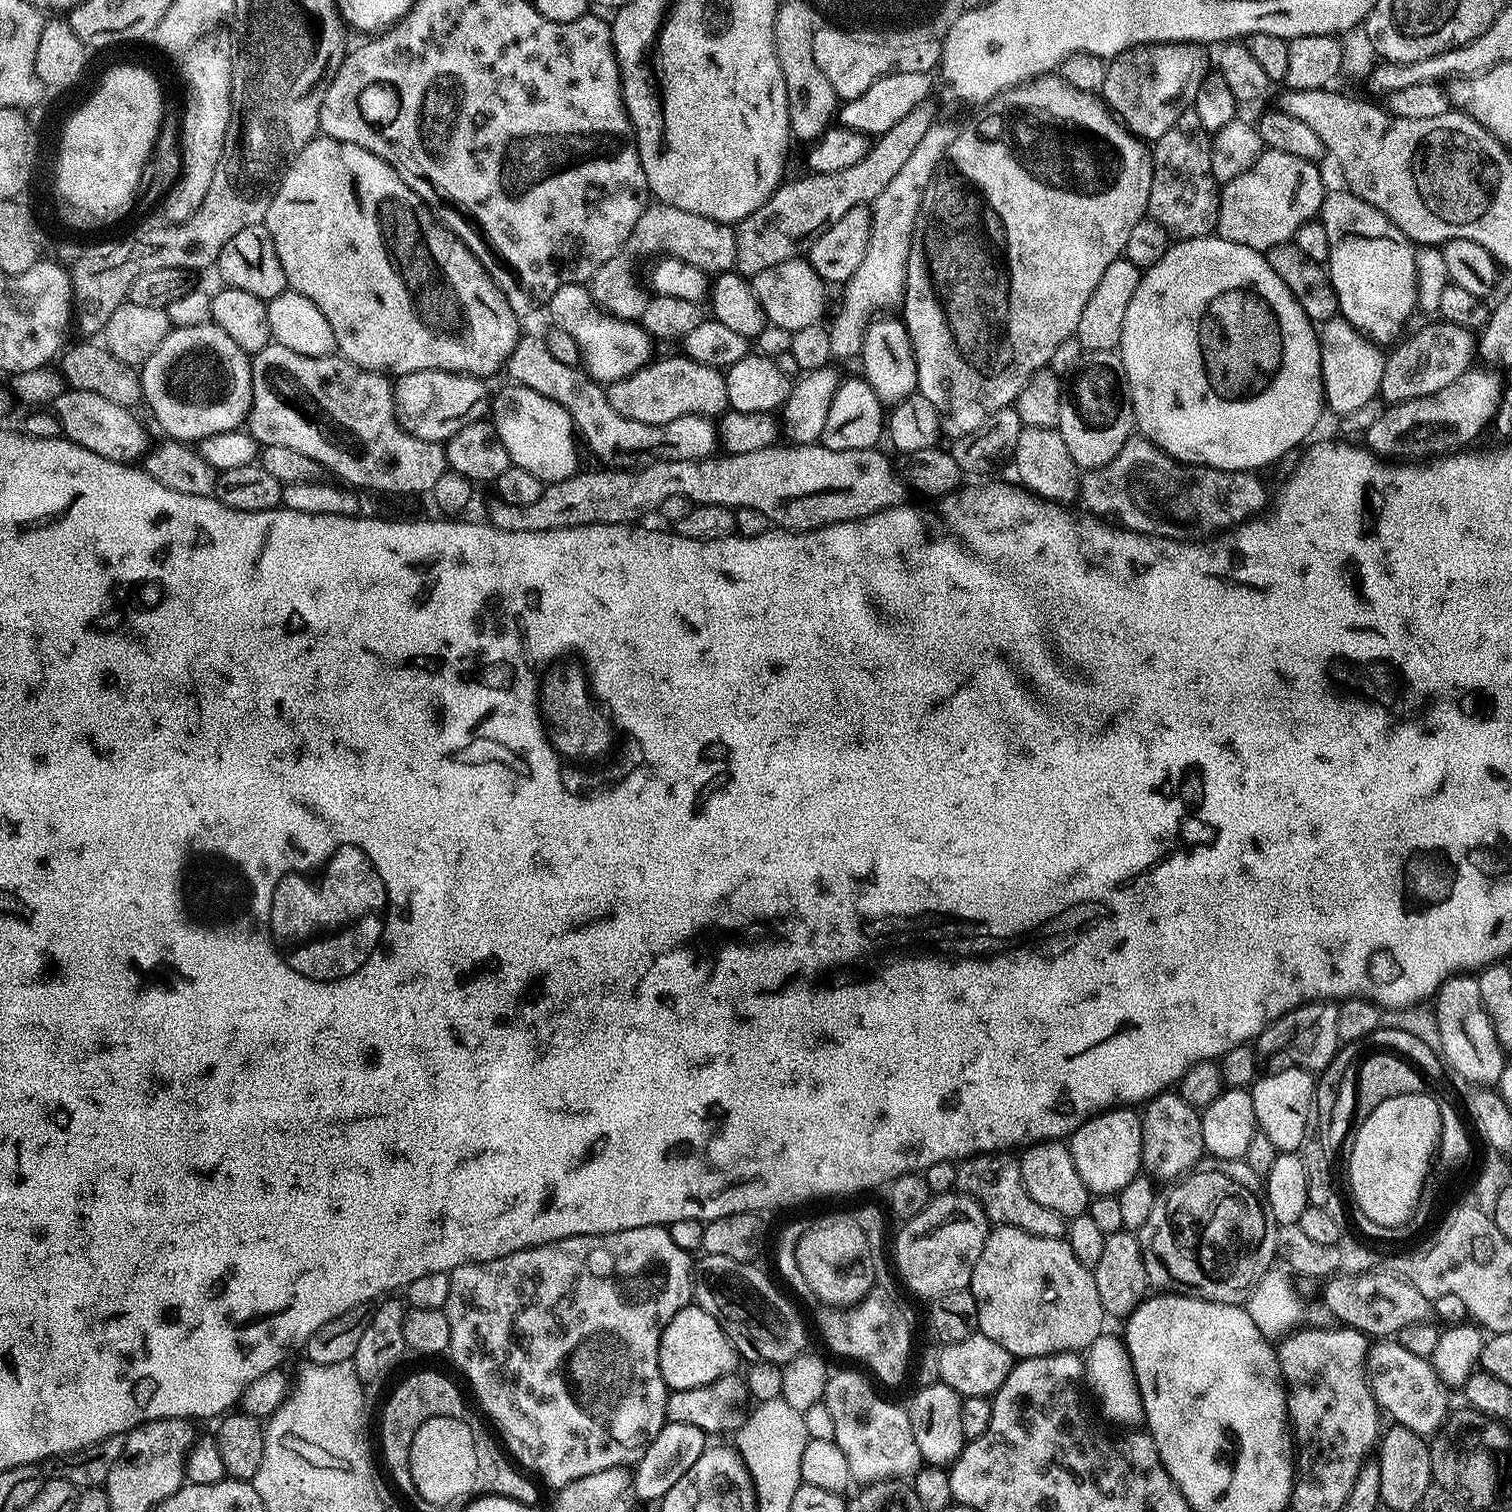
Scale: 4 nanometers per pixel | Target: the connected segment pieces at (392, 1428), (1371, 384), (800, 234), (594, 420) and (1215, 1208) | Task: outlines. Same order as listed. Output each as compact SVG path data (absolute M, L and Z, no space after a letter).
M416 1372L408 1376L388 1396L384 1404L384 1413L380 1416L380 1452L384 1455L384 1464L392 1475L392 1480L410 1498L416 1496L416 1487L410 1474L410 1446L414 1434L430 1418L454 1418L464 1420L464 1396L460 1388L448 1376L440 1372Z
M1339 314L1323 324L1318 335L1327 407L1333 408L1337 414L1345 414L1356 411L1359 407L1377 399L1386 359L1385 353Z
M932 102L922 103L910 110L902 122L890 126L890 130L886 130L883 136L875 137L862 162L854 162L854 166L846 166L846 170L817 172L807 174L801 180L789 179L781 183L765 204L758 206L758 210L735 225L735 271L745 278L751 278L762 270L770 270L770 266L778 266L778 262L803 257L818 237L830 230L830 226L834 226L842 214L846 214L846 210L859 204L869 205L878 198L878 194L882 194L882 190L886 190L898 170L902 170L902 166L910 159L910 154L914 154L926 130L930 130L930 126L937 123L937 120Z
M521 335L516 348L510 354L506 372L518 384L538 390L546 398L558 402L572 416L575 429L584 435L588 448L601 460L601 465L612 470L635 470L645 464L658 462L686 462L706 460L717 451L718 428L709 417L683 416L665 424L634 422L618 414L608 401L607 391L579 367L558 362L550 350L546 350L544 336Z
M1220 1168L1193 1171L1157 1195L1150 1218L1138 1233L1140 1249L1149 1285L1164 1294L1192 1296L1219 1304L1243 1305L1257 1280L1273 1267L1276 1255L1276 1233L1270 1227L1261 1197L1244 1180Z

